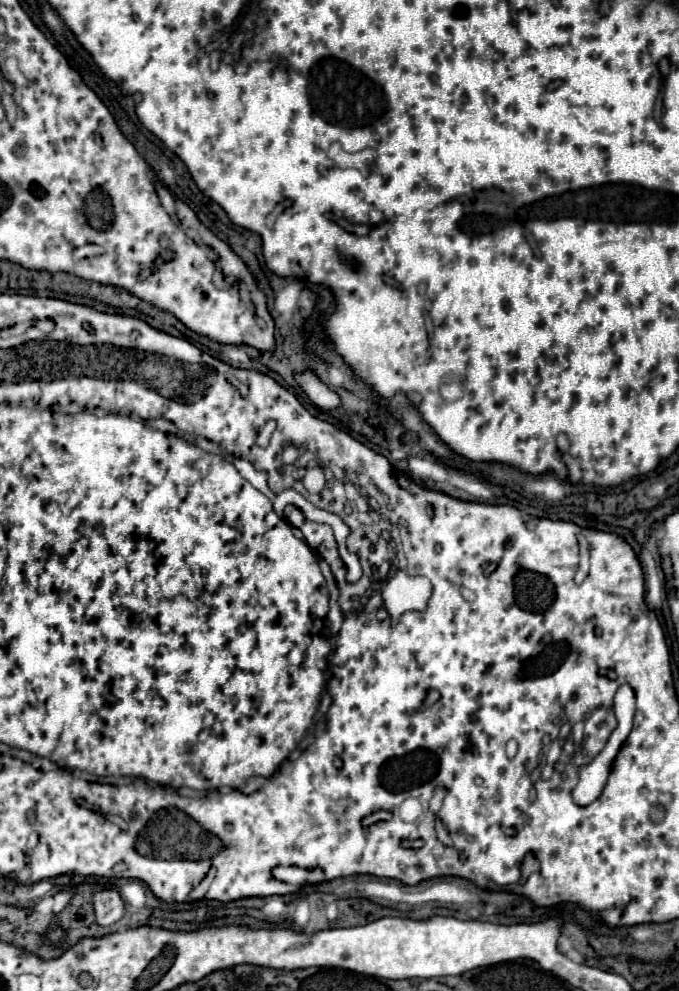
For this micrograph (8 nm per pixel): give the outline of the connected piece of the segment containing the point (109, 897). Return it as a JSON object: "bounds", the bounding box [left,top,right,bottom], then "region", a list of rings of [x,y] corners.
{"bounds":[94,890,124,926],"region":[[[102,890],[94,894],[94,914],[98,926],[110,926],[124,916],[124,902],[116,890]]]}

